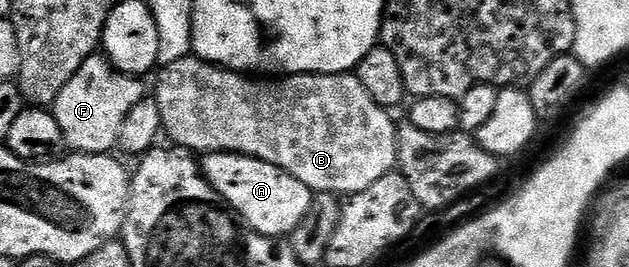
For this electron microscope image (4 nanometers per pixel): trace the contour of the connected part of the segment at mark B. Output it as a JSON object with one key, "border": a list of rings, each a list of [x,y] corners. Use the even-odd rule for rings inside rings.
{"border":[[[189,56],[174,60],[174,64],[163,67],[159,74],[154,97],[162,115],[164,134],[172,141],[169,143],[197,155],[230,152],[266,160],[266,164],[274,164],[282,172],[294,176],[294,180],[302,180],[302,184],[316,194],[337,196],[366,192],[370,184],[378,184],[382,176],[397,169],[397,123],[392,123],[388,115],[391,113],[385,107],[370,100],[355,73],[245,76]]]}

